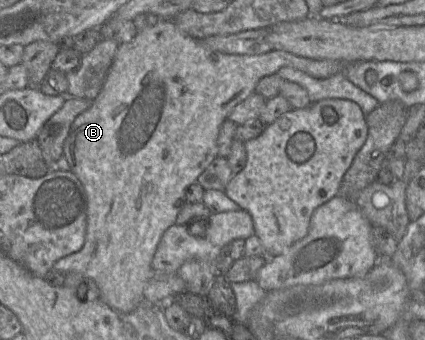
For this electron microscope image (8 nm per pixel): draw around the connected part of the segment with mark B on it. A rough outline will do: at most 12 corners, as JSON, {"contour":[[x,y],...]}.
{"contour":[[171,19],[120,44],[63,155],[83,247],[52,270],[121,315],[263,77]]}

